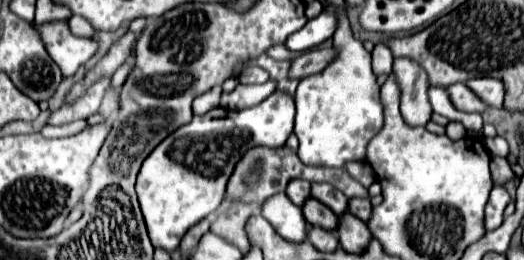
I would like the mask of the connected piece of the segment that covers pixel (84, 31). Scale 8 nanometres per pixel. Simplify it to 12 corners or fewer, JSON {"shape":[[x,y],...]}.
{"shape":[[70,17],[72,33],[80,37],[96,37],[90,21],[84,17]]}

